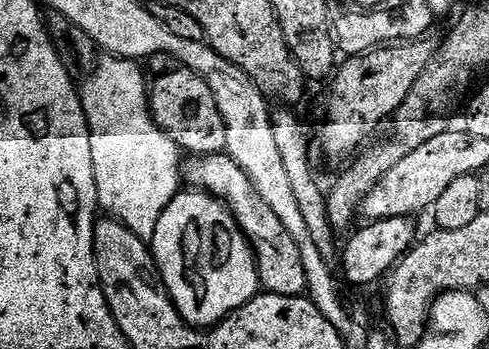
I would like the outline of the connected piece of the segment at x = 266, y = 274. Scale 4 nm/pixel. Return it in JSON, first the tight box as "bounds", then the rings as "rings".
{"bounds":[182,154,308,296],"rings":[[[221,154],[219,156],[192,156],[183,165],[182,176],[188,180],[193,189],[207,192],[208,195],[216,197],[217,200],[224,201],[228,205],[228,211],[236,218],[236,225],[243,230],[244,237],[252,246],[252,251],[256,253],[256,269],[260,275],[260,287],[264,292],[273,292],[283,296],[302,296],[307,293],[308,282],[306,280],[307,271],[302,264],[300,251],[290,238],[286,226],[278,222],[278,214],[266,206],[262,194],[254,188],[254,182],[234,162],[231,156]]]}

